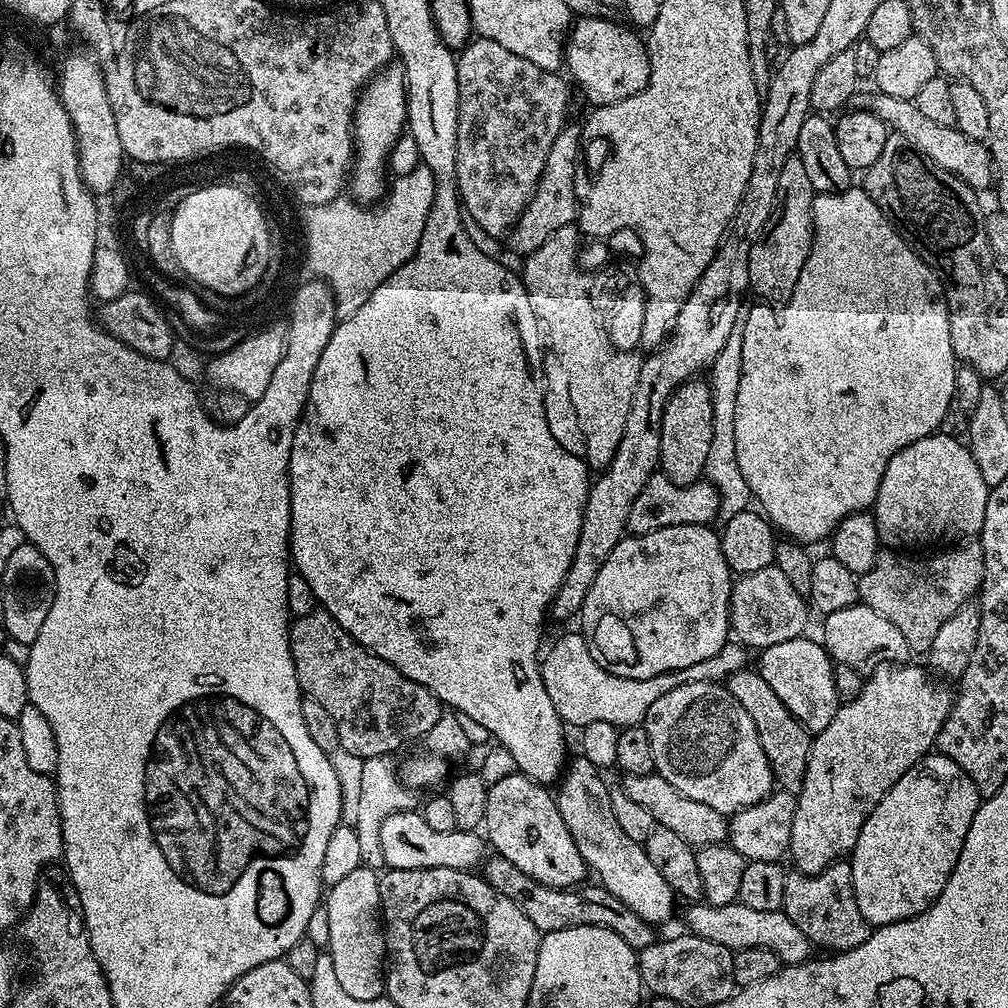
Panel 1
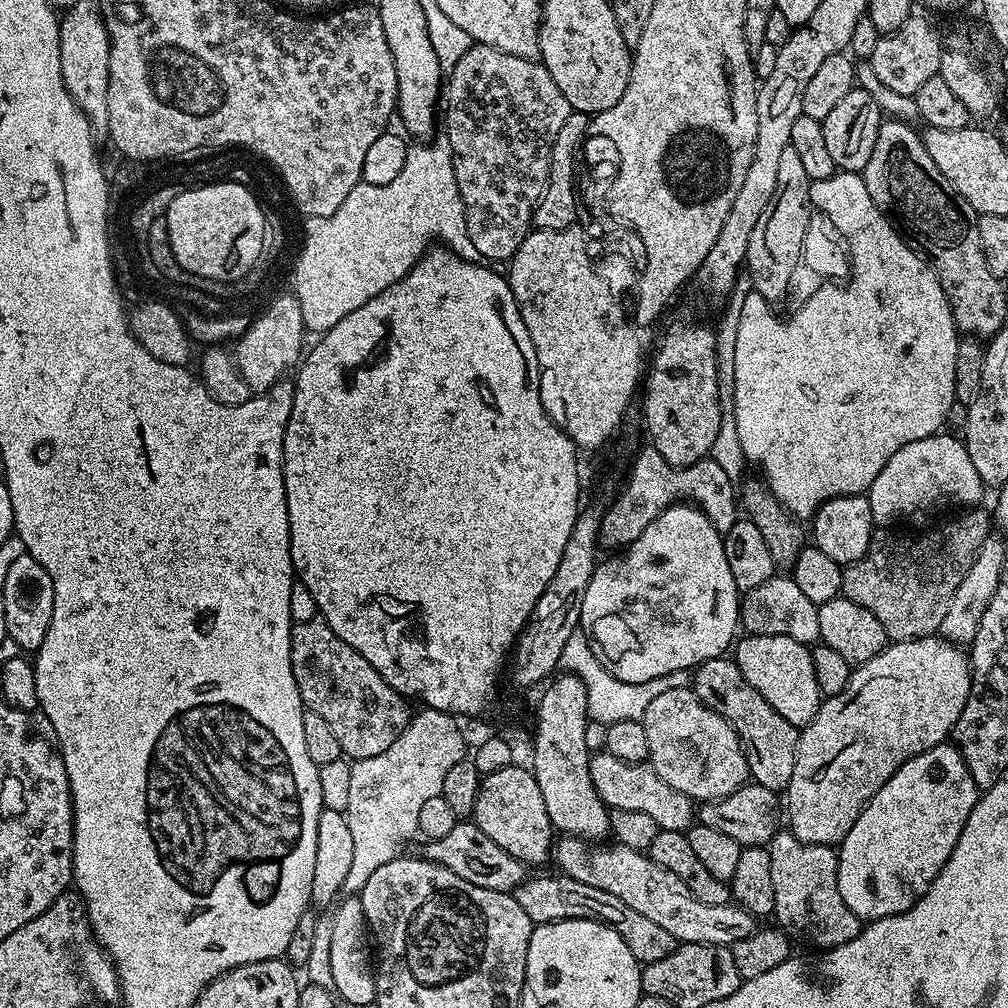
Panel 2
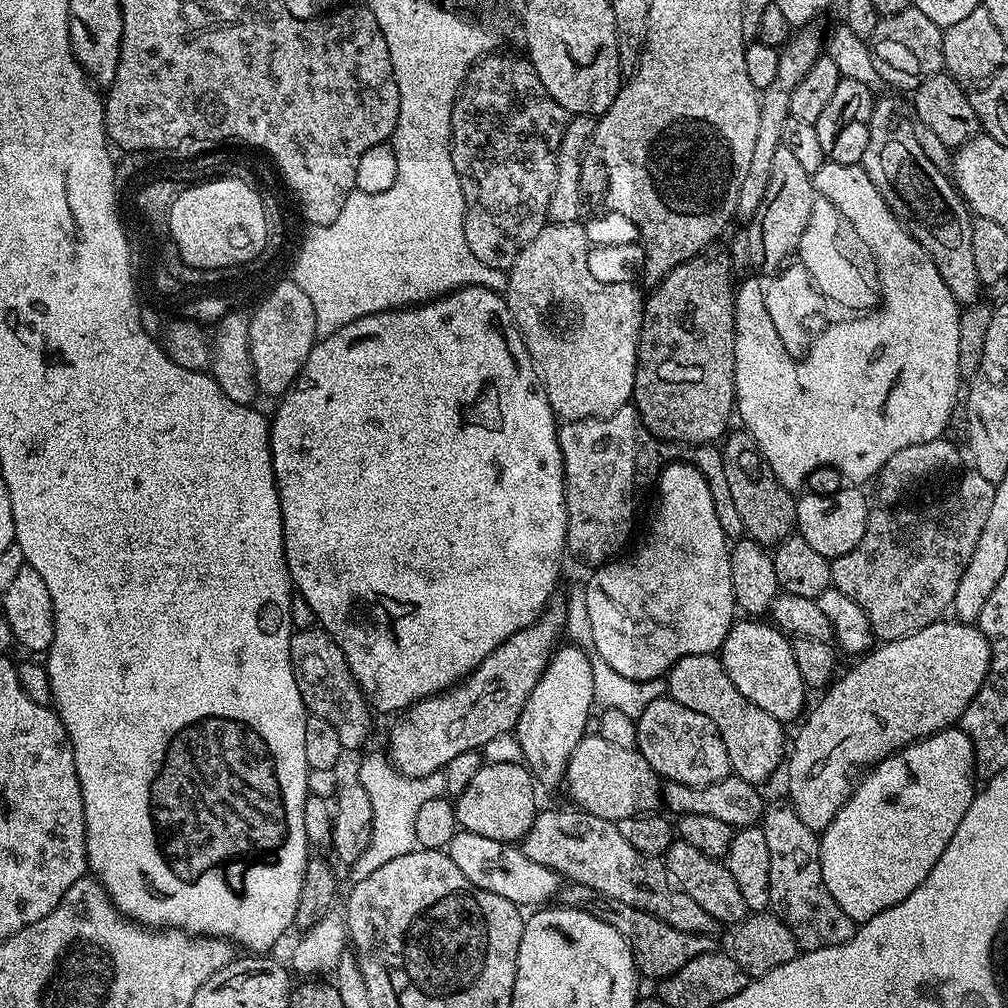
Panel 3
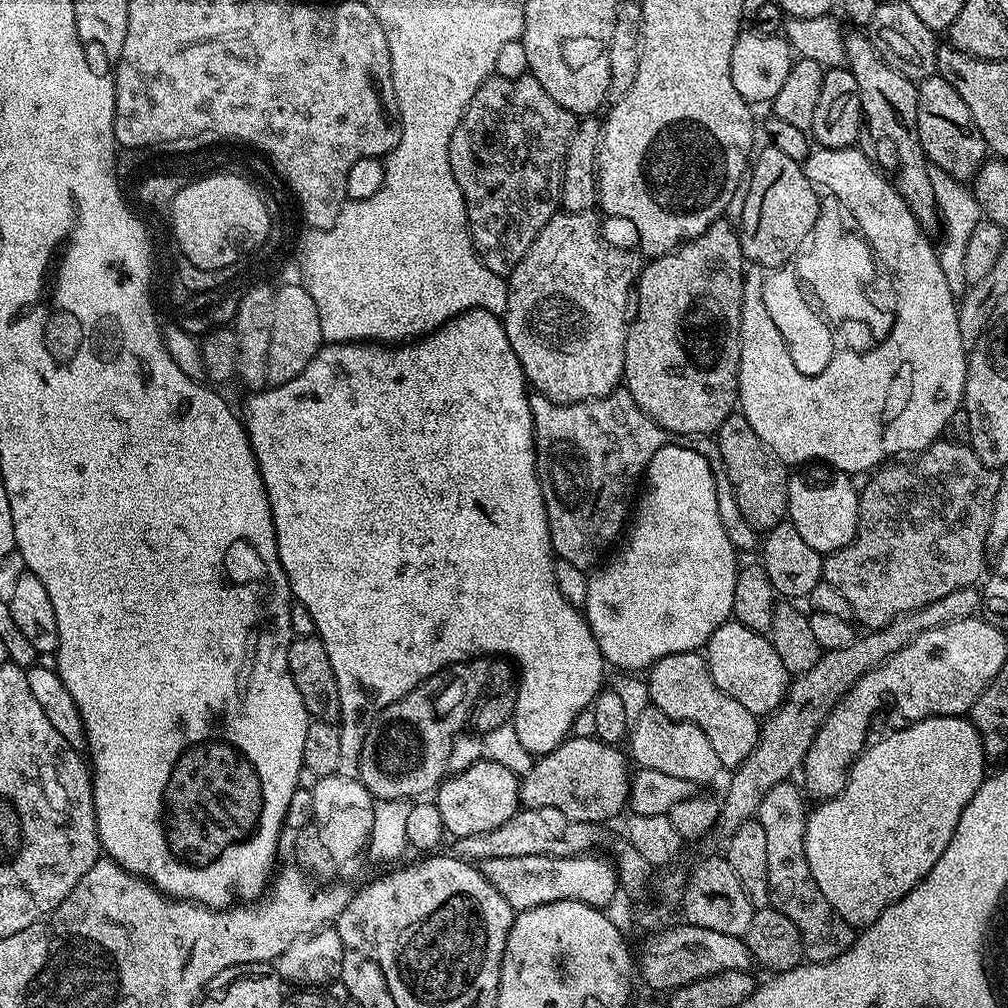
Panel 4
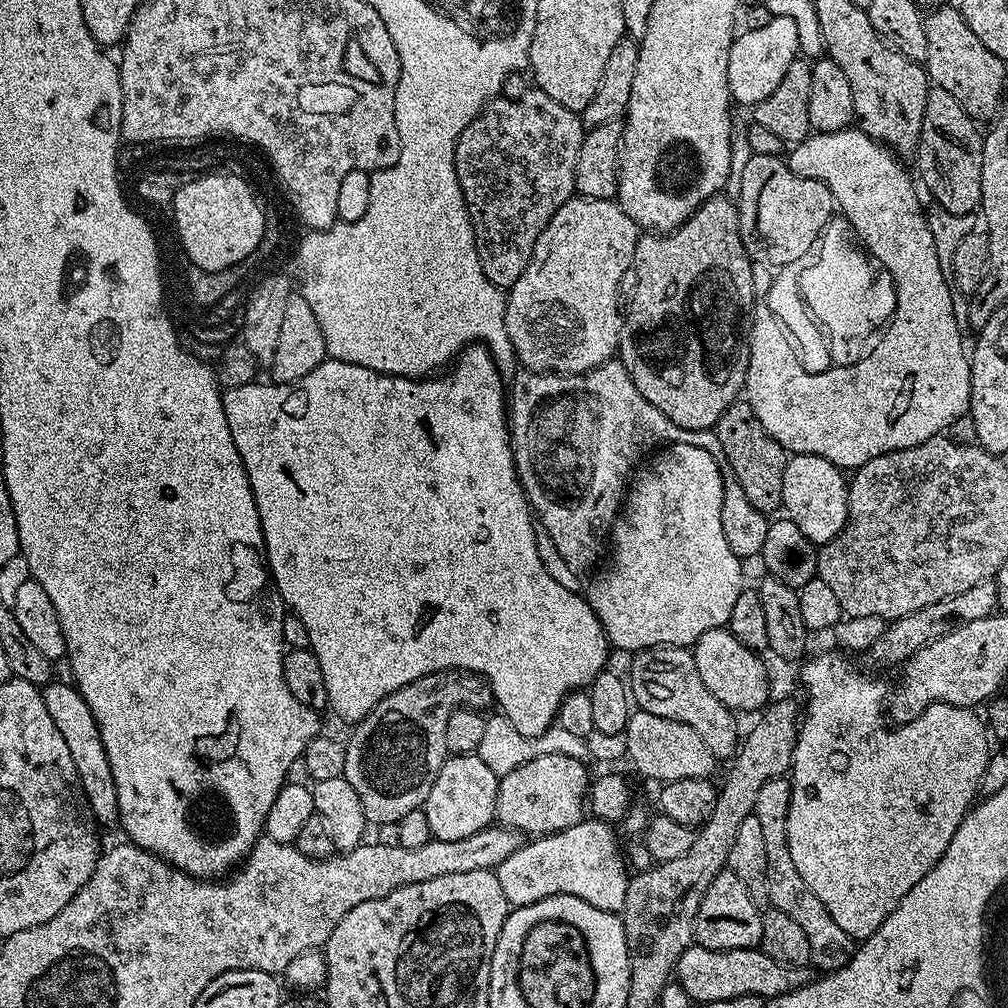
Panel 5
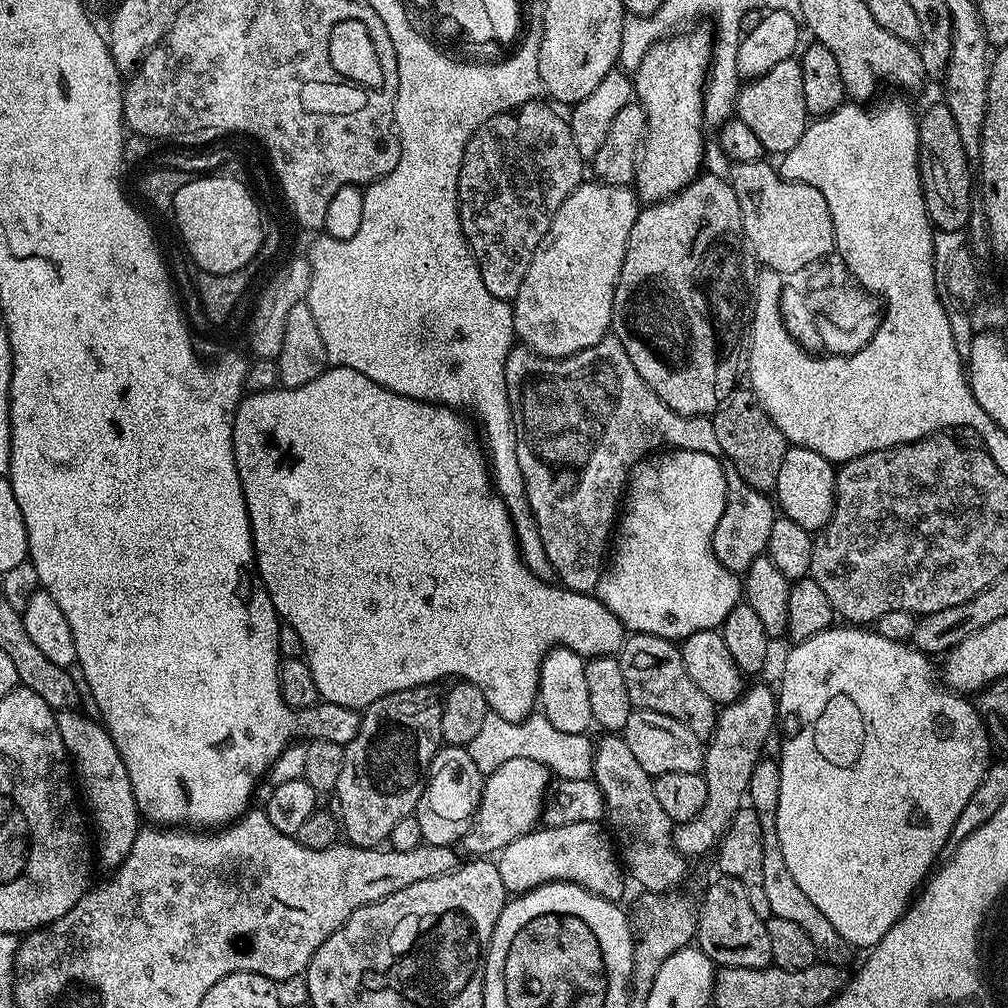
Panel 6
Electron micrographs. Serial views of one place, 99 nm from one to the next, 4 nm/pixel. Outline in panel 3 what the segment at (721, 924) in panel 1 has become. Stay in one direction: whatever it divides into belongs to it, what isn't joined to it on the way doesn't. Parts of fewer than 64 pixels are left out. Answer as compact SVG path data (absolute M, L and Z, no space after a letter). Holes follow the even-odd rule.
M567 807L537 811L530 830L518 844L526 858L548 867L565 881L590 886L590 890L598 890L618 904L634 906L674 926L674 930L715 933L717 920L706 914L706 910L702 910L690 894L680 889L679 884L668 875L663 859L634 850L634 846L622 838L616 821Z

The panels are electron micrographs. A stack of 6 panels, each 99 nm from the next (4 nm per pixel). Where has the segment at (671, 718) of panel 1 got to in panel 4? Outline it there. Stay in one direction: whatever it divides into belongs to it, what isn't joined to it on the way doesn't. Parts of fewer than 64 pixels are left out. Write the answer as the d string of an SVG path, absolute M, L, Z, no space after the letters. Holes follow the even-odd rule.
M651 706L631 725L631 744L631 759L639 767L662 770L662 774L674 774L674 778L703 782L714 779L716 772L721 771L718 754L714 754L714 746L710 746L710 738L706 738L706 734L702 734L698 726L681 720L672 720Z

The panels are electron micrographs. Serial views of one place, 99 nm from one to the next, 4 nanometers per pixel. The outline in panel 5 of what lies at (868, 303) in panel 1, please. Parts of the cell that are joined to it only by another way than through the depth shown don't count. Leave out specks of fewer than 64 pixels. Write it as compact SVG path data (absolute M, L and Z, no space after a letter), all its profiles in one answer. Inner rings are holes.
M849 126L837 132L816 132L815 134L809 134L805 140L801 140L791 151L786 156L788 168L794 170L794 174L798 174L802 178L814 178L818 182L825 184L830 190L839 215L848 221L848 227L858 237L859 243L869 253L884 252L884 264L882 263L882 268L883 271L894 278L896 295L902 301L902 311L891 321L890 329L892 328L892 333L872 353L869 351L867 354L861 355L855 364L831 366L824 373L807 373L806 370L800 368L798 358L795 357L792 351L788 334L784 331L783 325L776 320L775 314L765 306L757 307L750 317L750 327L746 332L748 375L744 378L743 391L746 393L748 405L754 410L754 414L758 414L758 422L762 422L762 426L766 426L766 434L770 434L770 438L774 438L774 442L778 442L783 446L785 452L789 454L821 456L841 470L855 470L863 466L866 462L870 462L870 458L878 458L887 452L902 450L910 446L918 446L922 442L929 440L932 436L939 436L945 430L948 430L948 427L959 418L960 412L962 416L962 410L967 409L970 402L970 370L972 369L970 356L966 348L964 352L964 340L960 337L962 328L956 324L954 310L951 308L951 294L953 289L950 287L950 280L942 274L938 255L935 254L934 240L931 238L925 209L920 209L920 200L916 197L915 190L912 189L912 180L908 177L907 170L900 165L903 163L889 149L885 148L883 144L878 143L877 140L868 139L866 133L860 131L859 127L856 126Z

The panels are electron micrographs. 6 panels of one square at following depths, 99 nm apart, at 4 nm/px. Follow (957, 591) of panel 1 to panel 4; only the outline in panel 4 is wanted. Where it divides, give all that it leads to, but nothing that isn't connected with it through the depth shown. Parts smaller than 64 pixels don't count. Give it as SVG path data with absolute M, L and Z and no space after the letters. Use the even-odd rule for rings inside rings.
M948 439L934 441L911 458L877 467L867 477L868 485L859 489L860 517L855 538L845 548L824 556L823 583L834 586L850 602L855 623L865 624L865 629L884 628L899 616L930 606L930 602L938 602L946 594L954 594L954 590L973 587L976 579L985 575L984 552L989 551L990 516L994 514L1000 473L986 467L967 443L955 444Z

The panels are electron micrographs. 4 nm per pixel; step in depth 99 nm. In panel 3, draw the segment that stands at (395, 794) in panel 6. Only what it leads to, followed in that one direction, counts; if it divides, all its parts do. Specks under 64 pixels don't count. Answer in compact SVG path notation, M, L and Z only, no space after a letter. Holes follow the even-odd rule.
M563 599L549 600L548 607L535 622L503 640L460 683L403 709L393 719L397 720L388 736L386 752L393 767L406 776L434 775L448 765L450 758L458 758L463 752L482 750L490 738L512 732L531 691L538 686L553 652L565 635L567 614L568 605Z

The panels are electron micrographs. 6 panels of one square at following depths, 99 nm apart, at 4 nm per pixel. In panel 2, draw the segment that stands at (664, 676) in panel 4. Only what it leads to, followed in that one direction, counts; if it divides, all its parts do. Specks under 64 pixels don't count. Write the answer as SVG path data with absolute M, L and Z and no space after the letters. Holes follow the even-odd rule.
M735 659L708 660L695 669L690 687L704 705L726 718L738 734L746 754L749 777L778 794L783 793L790 782L790 774L794 774L801 729L786 722L786 718L782 718L782 714L778 714L778 710L774 710L774 706L770 706L770 702L746 682L746 678L742 678L742 670L738 670Z

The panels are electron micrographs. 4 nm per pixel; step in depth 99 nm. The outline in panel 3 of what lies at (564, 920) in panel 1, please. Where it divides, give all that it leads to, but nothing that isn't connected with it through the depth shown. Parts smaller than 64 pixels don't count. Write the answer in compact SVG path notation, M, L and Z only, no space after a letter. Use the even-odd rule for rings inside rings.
M565 883L559 889L558 900L565 908L577 908L583 912L589 912L590 915L614 926L614 930L618 930L618 934L622 934L622 938L626 938L626 942L630 946L630 954L636 963L637 973L641 977L663 978L669 976L682 970L682 966L686 966L686 962L690 962L690 958L698 958L702 954L713 951L714 948L711 935L674 930L674 926L670 926L634 906L618 904L609 896L602 895L598 890L590 890L590 886Z

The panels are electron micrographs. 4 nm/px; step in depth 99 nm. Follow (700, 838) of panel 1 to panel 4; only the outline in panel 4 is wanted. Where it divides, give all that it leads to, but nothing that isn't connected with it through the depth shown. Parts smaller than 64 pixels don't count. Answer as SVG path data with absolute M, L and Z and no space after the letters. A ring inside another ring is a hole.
M569 735L557 748L533 763L531 770L520 780L518 799L526 808L553 808L560 810L566 818L574 822L604 824L612 820L620 811L628 808L628 786L630 783L630 760L620 753L619 747L603 744L601 740L590 737Z

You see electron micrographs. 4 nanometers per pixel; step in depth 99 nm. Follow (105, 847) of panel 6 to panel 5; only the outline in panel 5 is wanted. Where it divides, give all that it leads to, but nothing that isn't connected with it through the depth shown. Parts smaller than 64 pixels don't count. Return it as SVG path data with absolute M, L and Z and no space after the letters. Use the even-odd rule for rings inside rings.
M49 682L43 685L40 697L46 702L46 711L54 718L54 726L58 726L58 734L70 749L70 758L74 758L74 770L78 770L78 778L82 790L86 794L92 814L97 825L115 825L120 818L118 810L118 790L114 790L114 774L110 774L110 758L106 758L106 746L102 746L102 734L98 730L98 722L94 722L94 714L90 714L90 706L86 698L82 698L80 689L68 682Z

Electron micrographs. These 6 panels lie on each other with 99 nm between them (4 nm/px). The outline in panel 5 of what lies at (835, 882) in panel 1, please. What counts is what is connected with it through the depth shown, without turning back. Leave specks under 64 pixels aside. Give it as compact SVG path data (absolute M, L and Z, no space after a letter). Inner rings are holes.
M784 776L774 778L762 786L762 791L758 793L755 816L758 823L762 825L764 844L766 845L766 882L770 882L769 905L782 914L787 914L803 932L810 942L810 958L815 967L820 967L821 973L827 974L837 972L844 968L858 947L857 941L853 940L834 918L830 918L830 910L814 898L814 890L802 882L802 874L798 874L798 869L794 866L794 858L790 858L790 846L788 845L788 835L786 834L786 822L790 814L790 794L792 785Z

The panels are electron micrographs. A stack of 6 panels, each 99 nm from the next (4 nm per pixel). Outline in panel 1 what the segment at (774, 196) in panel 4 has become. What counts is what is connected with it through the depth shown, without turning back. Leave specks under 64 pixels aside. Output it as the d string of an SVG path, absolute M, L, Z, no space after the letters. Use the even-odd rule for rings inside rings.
M793 154L790 158L786 158L781 172L778 174L778 194L774 198L774 206L770 210L770 218L766 218L766 226L762 226L762 230L757 234L756 240L752 244L750 250L750 282L748 283L751 295L756 295L757 301L770 304L773 306L783 306L790 302L790 298L794 294L794 286L798 286L798 278L802 274L802 270L806 266L808 256L812 253L814 243L814 233L812 231L812 199L818 195L810 186L810 177L806 175L806 170L802 166L802 158Z

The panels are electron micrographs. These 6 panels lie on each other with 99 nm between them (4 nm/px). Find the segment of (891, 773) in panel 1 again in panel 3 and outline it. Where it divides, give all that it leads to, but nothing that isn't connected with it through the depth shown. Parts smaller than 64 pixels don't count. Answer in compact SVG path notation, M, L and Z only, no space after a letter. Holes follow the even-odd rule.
M955 618L938 619L914 634L881 643L871 652L861 655L853 663L857 664L821 695L825 696L817 702L816 709L803 717L799 725L800 733L793 744L791 741L790 755L786 760L787 799L798 818L802 818L802 822L806 822L813 832L823 833L852 796L857 779L856 768L867 769L909 744L925 740L943 728L953 727L963 716L966 706L970 706L974 694L978 694L983 686L991 661L992 651L979 627L976 624L962 624Z

